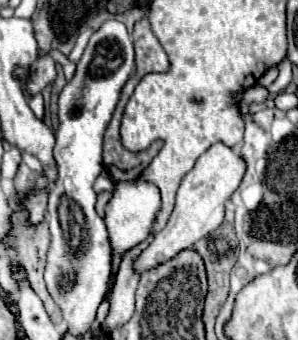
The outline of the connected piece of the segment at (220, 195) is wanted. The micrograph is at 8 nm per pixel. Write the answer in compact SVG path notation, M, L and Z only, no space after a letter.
M214 143L206 153L202 153L176 191L176 205L172 209L166 227L154 237L148 249L144 249L144 253L138 257L136 269L144 273L144 269L152 269L158 263L168 261L168 257L174 257L180 249L192 247L198 239L218 229L224 221L224 203L238 189L238 185L244 179L244 173L246 173L244 157L234 147L228 147L226 143Z

